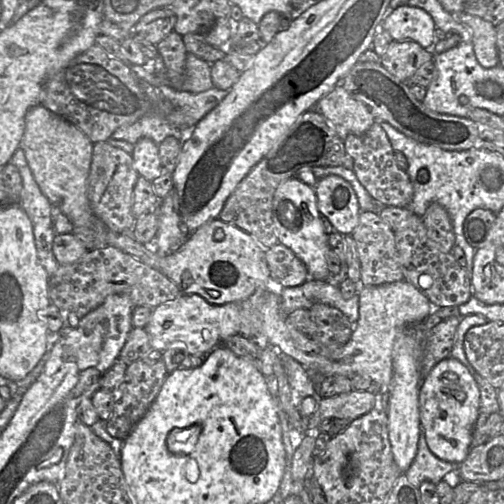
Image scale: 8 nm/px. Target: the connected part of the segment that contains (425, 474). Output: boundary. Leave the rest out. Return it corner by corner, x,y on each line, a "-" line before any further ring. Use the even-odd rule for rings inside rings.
422,428
416,457
405,474
416,487
420,487
424,481
438,484
447,473
455,470
458,472
458,465
441,460
430,451

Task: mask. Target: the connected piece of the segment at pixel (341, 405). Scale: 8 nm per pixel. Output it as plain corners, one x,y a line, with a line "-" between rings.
372,391
343,393
331,398
318,400
318,415
324,418
345,418
350,422
370,412
378,405
378,394

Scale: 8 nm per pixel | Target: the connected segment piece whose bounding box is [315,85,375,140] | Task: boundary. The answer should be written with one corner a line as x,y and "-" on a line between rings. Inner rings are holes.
341,85
323,96
315,108
333,126
342,140
349,134
364,134
375,122
368,107

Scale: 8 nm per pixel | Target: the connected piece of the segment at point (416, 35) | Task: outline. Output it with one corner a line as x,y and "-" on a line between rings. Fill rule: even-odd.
408,4
398,6
386,15
381,27
392,40
412,40
423,48
433,47
436,29
432,17
419,7

